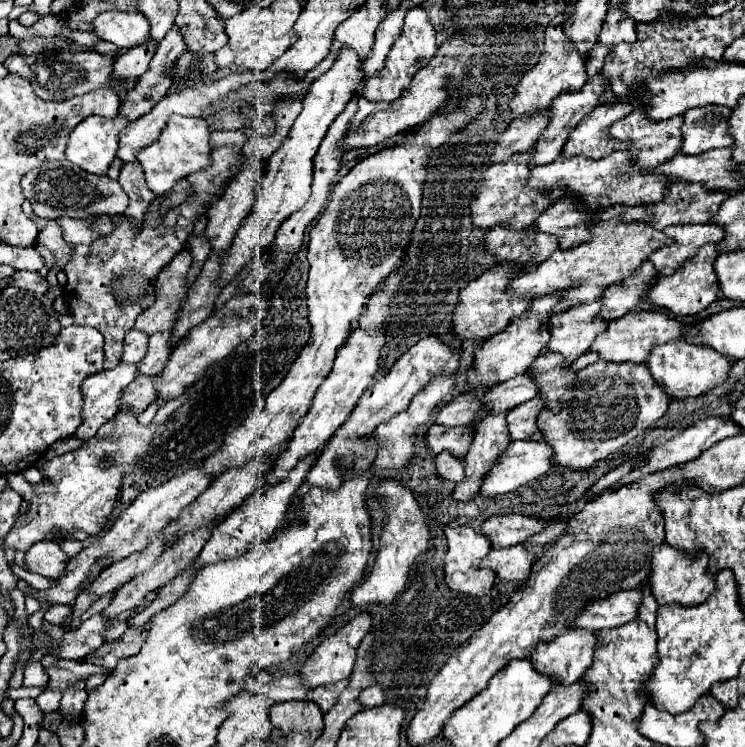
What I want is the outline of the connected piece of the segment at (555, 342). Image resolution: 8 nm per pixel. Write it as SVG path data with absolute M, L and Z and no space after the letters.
M594 300L548 318L548 332L552 332L548 350L564 356L562 366L570 366L580 354L588 352L596 336L606 330L608 322L594 318L600 310L600 302L602 300Z

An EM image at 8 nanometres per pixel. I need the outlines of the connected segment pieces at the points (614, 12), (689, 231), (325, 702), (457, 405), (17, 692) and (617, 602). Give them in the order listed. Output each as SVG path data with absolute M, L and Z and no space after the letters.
M612 6L608 10L608 16L604 18L598 42L602 46L614 46L618 42L636 42L636 22Z
M676 224L664 228L664 234L670 236L674 244L664 246L652 252L652 256L648 256L656 272L660 272L660 278L676 272L704 244L720 242L724 238L724 228L714 224Z
M340 680L340 682L336 682L336 684L330 686L330 688L326 688L326 686L314 688L314 690L308 694L308 700L312 700L314 704L318 704L318 708L326 714L326 712L334 706L336 698L338 698L340 692L346 688L346 684L348 684L348 680Z
M460 394L456 398L452 398L450 402L446 402L438 416L434 418L436 424L448 426L448 428L456 428L456 426L466 426L474 414L480 410L480 398L478 396L470 396L470 394Z
M21 686L19 688L9 687L6 690L6 694L9 698L13 700L21 699L21 698L34 698L36 699L44 690L46 690L48 686L42 687L24 687Z
M640 588L614 592L604 600L588 604L588 608L584 608L584 612L580 612L580 616L572 622L572 628L598 632L604 628L614 628L632 622L638 616L640 600Z

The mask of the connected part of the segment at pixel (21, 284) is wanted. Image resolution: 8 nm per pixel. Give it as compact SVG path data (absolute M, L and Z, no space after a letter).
M22 270L14 272L12 274L12 280L6 284L6 286L18 286L22 290L28 290L28 292L36 292L36 294L44 294L48 292L48 280L40 274L26 274Z

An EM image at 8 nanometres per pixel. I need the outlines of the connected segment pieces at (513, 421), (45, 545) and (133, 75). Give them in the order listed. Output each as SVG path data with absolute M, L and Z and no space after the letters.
M532 398L506 414L510 440L542 440L542 432L536 426L536 418L544 408L544 400Z
M36 542L32 548L28 548L24 556L24 564L30 572L42 574L46 578L58 578L64 574L64 568L68 564L68 556L60 550L56 542Z
M148 40L146 44L140 44L136 48L130 48L122 52L114 64L114 76L126 78L126 80L136 80L148 70L148 64L156 52L156 42Z

